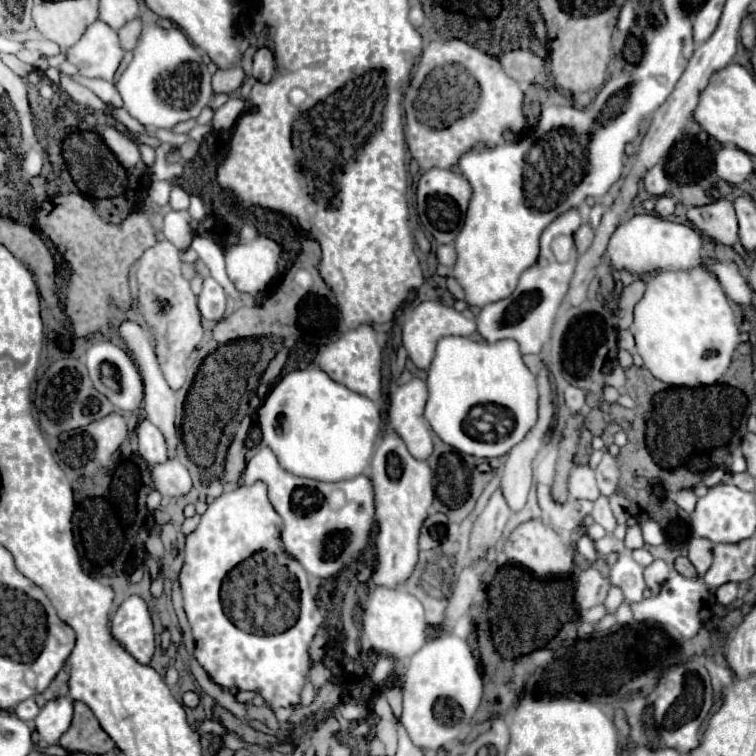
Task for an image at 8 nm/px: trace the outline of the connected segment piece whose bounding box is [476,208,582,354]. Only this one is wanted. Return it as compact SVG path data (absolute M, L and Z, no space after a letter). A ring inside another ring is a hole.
M572 208L564 214L560 214L540 236L540 256L538 262L526 270L520 280L518 286L514 290L514 294L506 300L494 302L484 306L478 316L476 316L476 326L478 326L478 334L486 340L486 342L498 342L498 340L506 340L512 338L520 344L522 354L538 354L542 350L542 346L548 342L550 332L552 332L552 324L556 318L556 312L568 292L568 282L574 274L574 266L576 266L576 256L572 252L572 256L568 260L558 260L554 250L552 250L552 242L558 236L572 236L582 224L582 218L578 214L578 208Z

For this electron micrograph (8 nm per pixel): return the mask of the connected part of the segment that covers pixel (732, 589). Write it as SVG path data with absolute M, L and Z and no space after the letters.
M728 582L716 590L716 598L724 606L730 606L736 600L736 596L738 596L738 584L734 584L734 582Z

